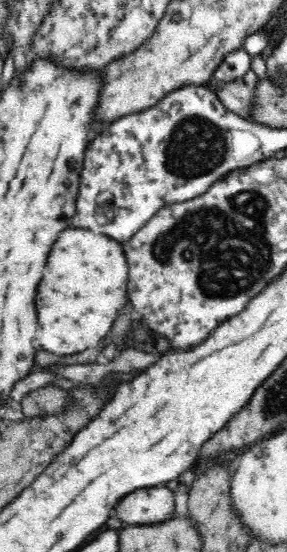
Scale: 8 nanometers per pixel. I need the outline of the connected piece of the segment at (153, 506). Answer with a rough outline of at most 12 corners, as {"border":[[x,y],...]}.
{"border":[[166,487],[126,493],[116,517],[126,523],[156,523],[175,510]]}

